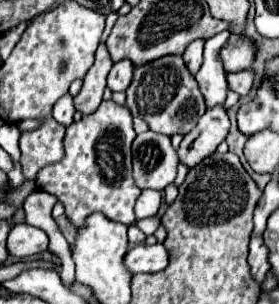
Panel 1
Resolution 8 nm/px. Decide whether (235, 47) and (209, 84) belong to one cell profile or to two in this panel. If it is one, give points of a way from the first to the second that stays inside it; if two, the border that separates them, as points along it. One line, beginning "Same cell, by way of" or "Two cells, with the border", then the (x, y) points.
Two cells, with the border (227, 73), (224, 70), (223, 65), (221, 65), (219, 53), (221, 47), (224, 46), (224, 44), (228, 41), (228, 38), (231, 36), (231, 33)

